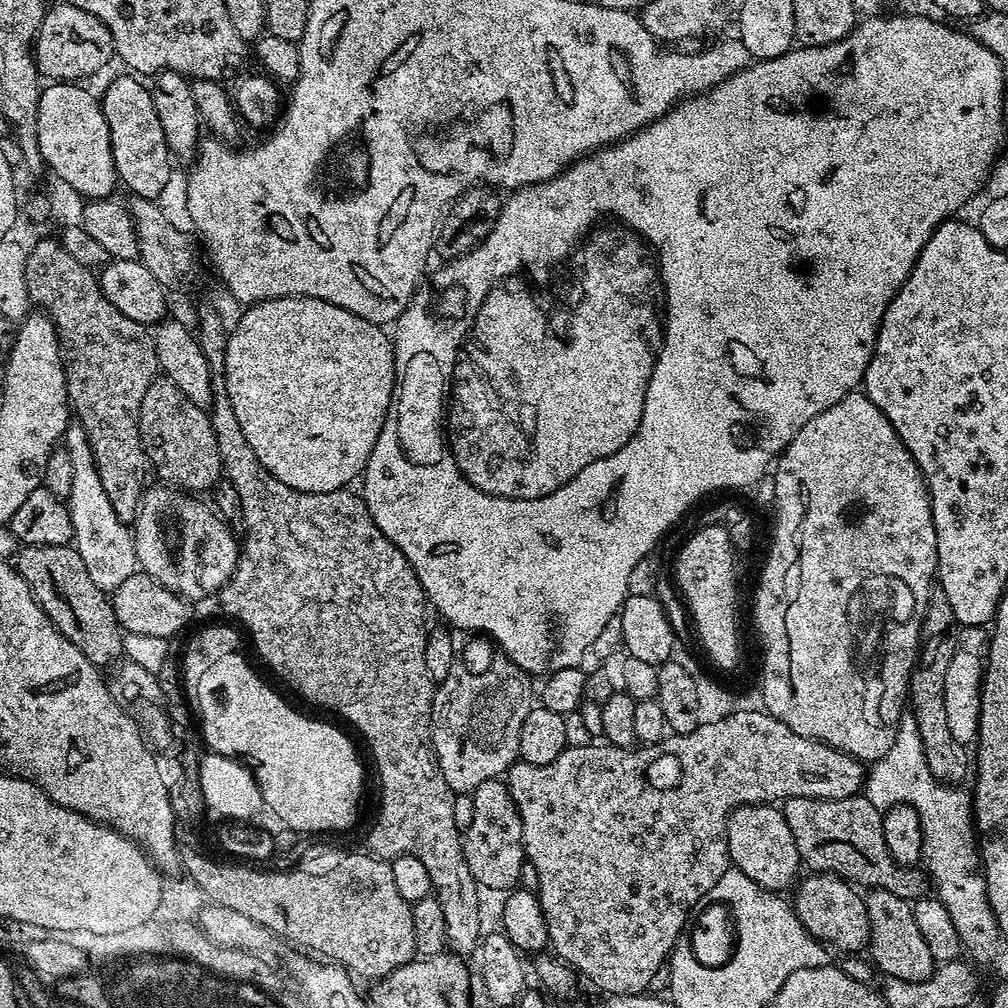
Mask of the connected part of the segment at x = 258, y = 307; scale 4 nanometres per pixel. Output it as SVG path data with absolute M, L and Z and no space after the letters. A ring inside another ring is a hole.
M283 296L273 300L263 300L257 304L247 305L243 309L240 321L232 333L227 333L226 343L222 349L224 356L224 384L228 401L232 404L234 414L238 418L238 424L244 437L258 454L258 460L276 478L286 482L288 486L303 492L338 492L349 487L352 479L363 473L368 464L370 454L378 442L378 434L384 427L390 416L390 409L394 404L394 393L398 388L396 378L396 355L392 349L390 339L381 325L370 322L342 306L334 306L322 298L310 298L309 296Z

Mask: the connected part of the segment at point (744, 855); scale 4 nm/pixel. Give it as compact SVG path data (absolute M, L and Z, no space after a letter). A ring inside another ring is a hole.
M771 803L740 805L728 815L726 838L731 867L746 874L746 878L777 894L783 893L783 888L793 887L802 861L798 846L794 846L794 834L790 834L790 826L786 826L786 818L779 807Z

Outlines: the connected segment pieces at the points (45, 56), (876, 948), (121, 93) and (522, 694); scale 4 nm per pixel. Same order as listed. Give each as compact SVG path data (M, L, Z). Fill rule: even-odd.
M70 2L47 9L34 41L34 59L41 77L52 82L80 82L83 76L100 72L116 56L116 47L106 25L94 14Z
M884 888L871 889L864 896L870 918L870 960L884 976L893 975L904 982L922 983L930 978L934 971L934 961L926 942L922 942L922 933L914 922L912 904L898 894Z
M124 74L112 80L102 92L102 103L106 122L110 126L110 142L114 154L114 166L121 185L129 188L132 196L159 201L160 195L172 180L174 157L168 151L166 134L162 132L162 122L158 120L158 110L154 108L154 98L149 85L132 74Z
M472 639L476 640L470 641L464 652L462 648L464 664L453 663L450 674L446 674L446 678L435 685L432 693L432 750L436 754L440 773L453 793L471 793L482 782L503 777L517 763L522 722L526 722L526 714L530 714L534 706L533 677L523 672L510 657L493 647L487 639Z

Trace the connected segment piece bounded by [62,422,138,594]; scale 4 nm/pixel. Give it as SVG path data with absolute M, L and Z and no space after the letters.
M69 423L62 437L62 446L70 454L70 463L74 466L74 483L70 485L70 494L66 501L72 523L72 544L86 565L94 586L111 594L138 570L136 537L133 529L118 518L114 506L110 504L110 498L106 496L102 478L98 476L95 455L81 424Z

